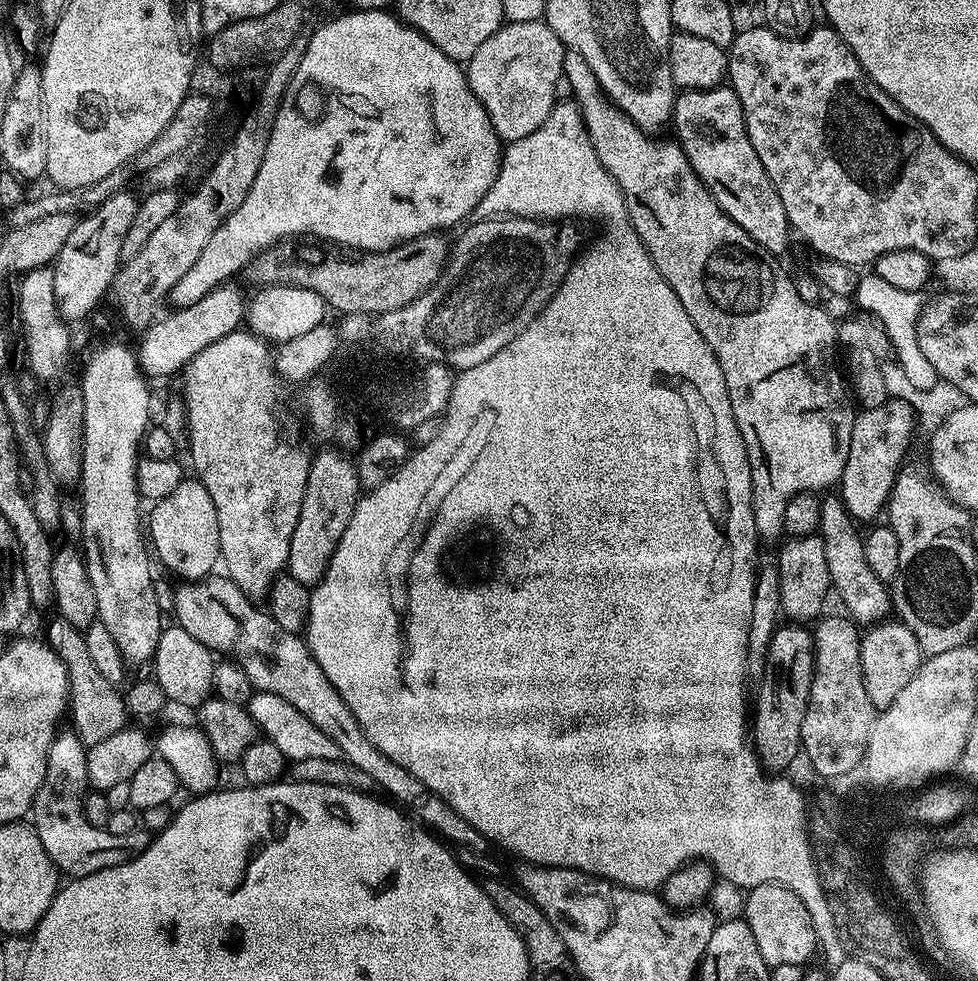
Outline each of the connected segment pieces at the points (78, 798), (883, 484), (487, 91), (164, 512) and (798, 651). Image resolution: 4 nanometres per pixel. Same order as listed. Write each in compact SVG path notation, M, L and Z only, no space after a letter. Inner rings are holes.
M75 733L66 734L61 735L50 750L46 762L46 778L32 803L30 823L36 829L38 838L42 838L42 846L46 846L46 854L50 854L54 866L65 877L75 878L98 874L98 870L125 864L147 850L150 836L143 830L137 830L131 836L115 836L107 828L90 826L90 822L86 822L80 780L82 784L82 770L87 769L88 754L84 743Z
M888 399L876 408L857 411L854 434L850 434L850 454L846 454L846 470L842 470L838 485L839 498L856 522L872 520L885 511L912 436L912 422L914 426L912 407L904 400Z
M540 20L530 22L508 22L498 29L478 50L474 50L472 57L466 61L466 75L470 90L482 102L486 114L492 123L492 129L501 141L511 142L518 138L526 138L526 134L534 134L542 122L548 120L548 115L554 111L557 101L554 98L554 82L564 70L564 53L566 49L548 28L547 23Z
M186 478L181 481L174 494L165 500L157 500L151 505L152 517L147 517L146 532L150 537L151 547L154 549L154 556L160 560L176 576L181 576L181 581L197 582L213 575L215 566L220 560L220 539L218 538L218 510L214 510L214 502L206 486L202 486L195 478Z
M788 622L777 627L764 663L764 674L759 677L760 689L754 692L754 747L757 756L769 769L788 768L802 752L802 722L806 722L806 710L810 702L810 690L816 665L816 638L803 623Z

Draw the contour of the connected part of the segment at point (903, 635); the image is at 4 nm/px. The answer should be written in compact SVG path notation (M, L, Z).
M888 618L877 622L860 637L860 661L862 662L862 678L866 682L866 695L878 710L883 710L898 698L898 694L914 678L922 663L922 653L918 646L918 638L910 629L895 619Z

